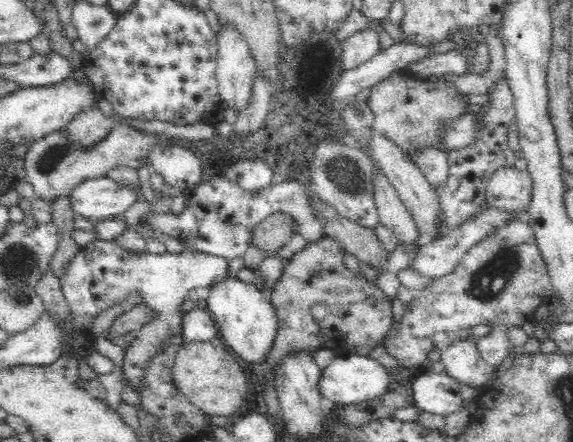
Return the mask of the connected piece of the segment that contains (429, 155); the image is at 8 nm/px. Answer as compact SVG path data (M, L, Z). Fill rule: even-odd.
M426 146L413 155L413 162L434 189L445 184L449 170L446 152L438 150L436 146Z

